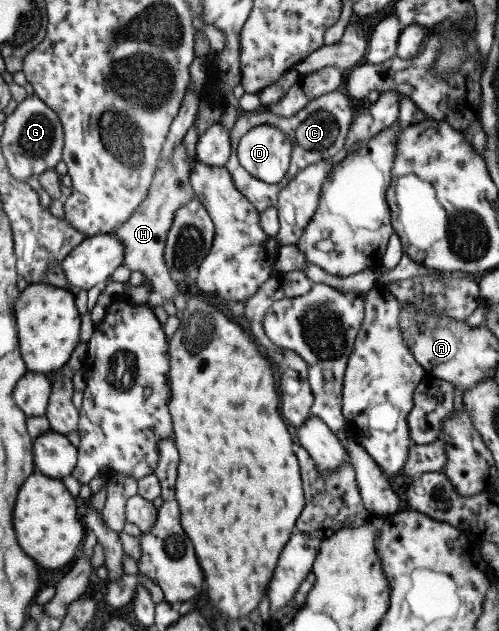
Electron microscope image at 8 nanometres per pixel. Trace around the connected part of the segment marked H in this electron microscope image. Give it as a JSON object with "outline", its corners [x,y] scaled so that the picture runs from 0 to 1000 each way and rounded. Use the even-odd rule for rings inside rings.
{"outline":[[[353,230],[349,242],[335,257],[319,260],[307,274],[293,314],[240,360],[220,366],[248,388],[248,410],[244,420],[261,429],[281,429],[307,455],[307,461],[321,468],[327,477],[349,480],[357,468],[355,445],[337,436],[327,415],[327,391],[331,376],[341,363],[345,344],[357,330],[391,312],[379,292],[377,246],[369,230]]]}

